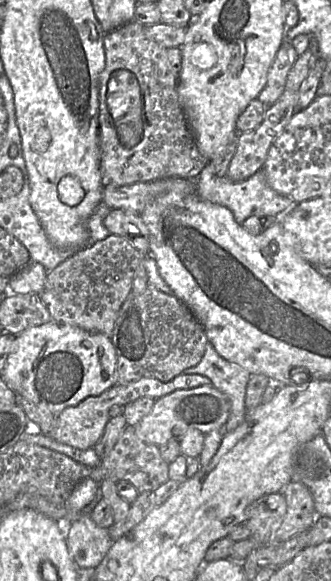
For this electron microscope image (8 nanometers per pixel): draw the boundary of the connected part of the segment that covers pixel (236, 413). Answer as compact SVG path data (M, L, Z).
M207 343L202 360L184 374L199 374L210 379L211 384L223 392L230 401L230 414L224 433L238 428L247 416L245 407L246 387L251 373L240 365L220 356L211 343Z

